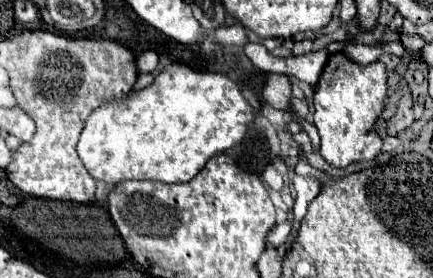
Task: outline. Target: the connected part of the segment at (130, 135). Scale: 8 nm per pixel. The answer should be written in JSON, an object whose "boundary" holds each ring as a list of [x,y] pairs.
{"boundary":[[[172,62],[155,78],[155,82],[151,86],[147,86],[145,90],[139,90],[139,92],[131,92],[131,96],[127,96],[125,100],[121,102],[113,102],[111,106],[105,104],[101,108],[97,108],[85,122],[85,128],[81,132],[81,138],[79,138],[79,144],[77,144],[77,152],[79,152],[79,158],[83,162],[83,166],[91,172],[91,176],[95,180],[103,180],[103,182],[109,182],[109,184],[119,184],[119,182],[125,182],[125,180],[159,180],[159,182],[189,182],[215,154],[221,154],[233,146],[239,146],[247,134],[247,128],[249,124],[255,120],[255,110],[251,108],[251,104],[245,100],[243,92],[241,92],[241,86],[237,82],[233,82],[226,74],[217,71],[200,70],[190,67],[181,62]]]}

